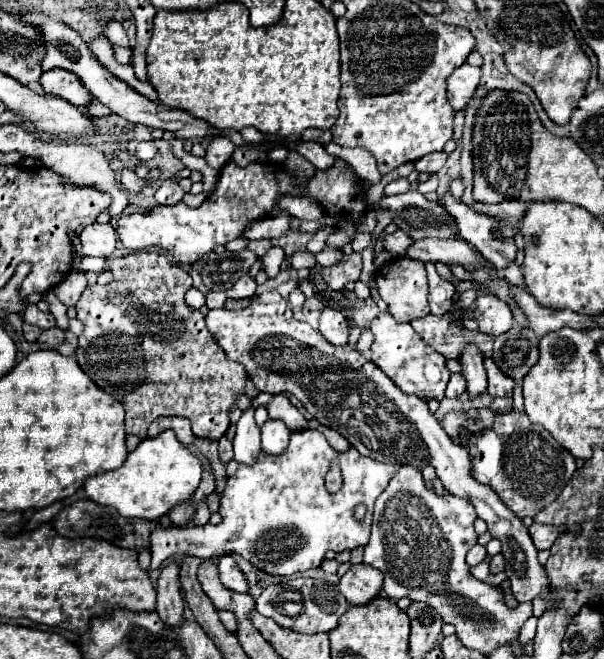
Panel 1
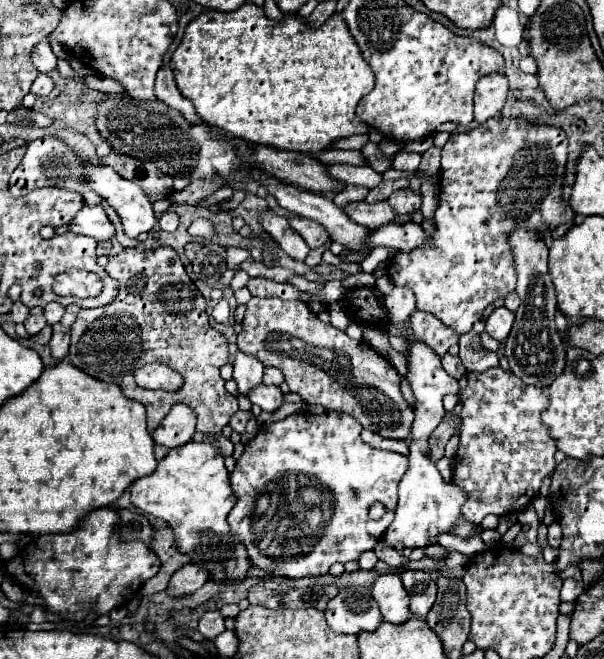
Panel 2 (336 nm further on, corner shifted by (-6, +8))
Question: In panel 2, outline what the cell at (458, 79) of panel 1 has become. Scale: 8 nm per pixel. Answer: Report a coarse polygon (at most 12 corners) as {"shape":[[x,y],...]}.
{"shape":[[502,74],[478,80],[474,120],[484,124],[506,102],[508,80]]}

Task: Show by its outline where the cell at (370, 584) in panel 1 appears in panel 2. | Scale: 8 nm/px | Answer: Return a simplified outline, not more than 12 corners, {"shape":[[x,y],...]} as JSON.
{"shape":[[380,574],[372,586],[386,622],[412,618],[400,574]]}

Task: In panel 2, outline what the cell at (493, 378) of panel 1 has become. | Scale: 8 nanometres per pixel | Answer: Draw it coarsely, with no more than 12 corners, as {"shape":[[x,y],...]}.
{"shape":[[474,330],[460,336],[460,360],[468,372],[498,366],[498,354],[480,344]]}

